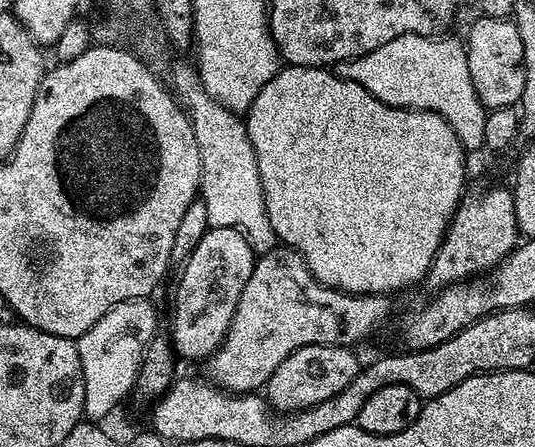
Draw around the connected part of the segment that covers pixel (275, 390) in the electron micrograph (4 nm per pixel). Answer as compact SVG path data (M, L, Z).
M311 345L294 351L294 355L287 357L282 367L270 375L266 386L268 404L282 413L296 413L322 403L322 399L330 399L330 395L338 395L338 391L354 383L362 368L362 361L352 352L346 345Z

